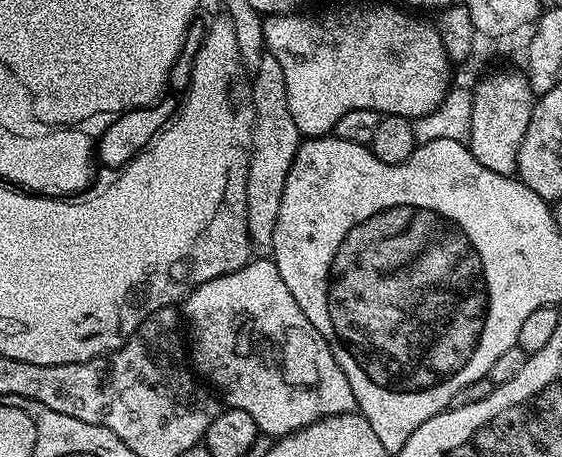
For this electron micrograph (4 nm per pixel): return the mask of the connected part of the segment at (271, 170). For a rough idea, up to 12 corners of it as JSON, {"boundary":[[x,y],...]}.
{"boundary":[[280,60],[252,76],[248,232],[273,247],[300,135]]}

